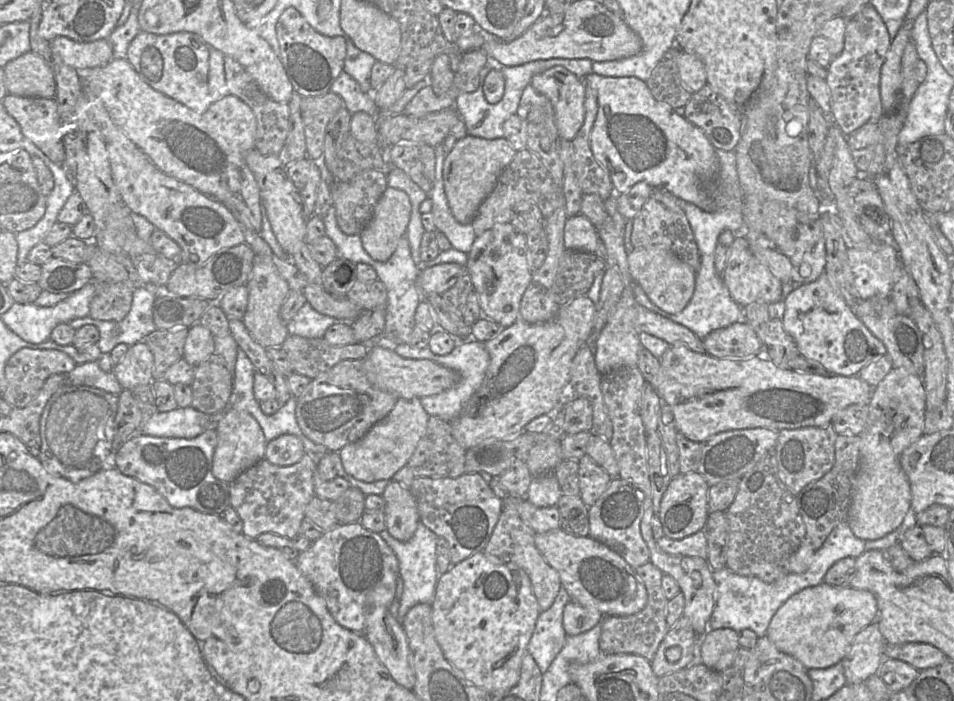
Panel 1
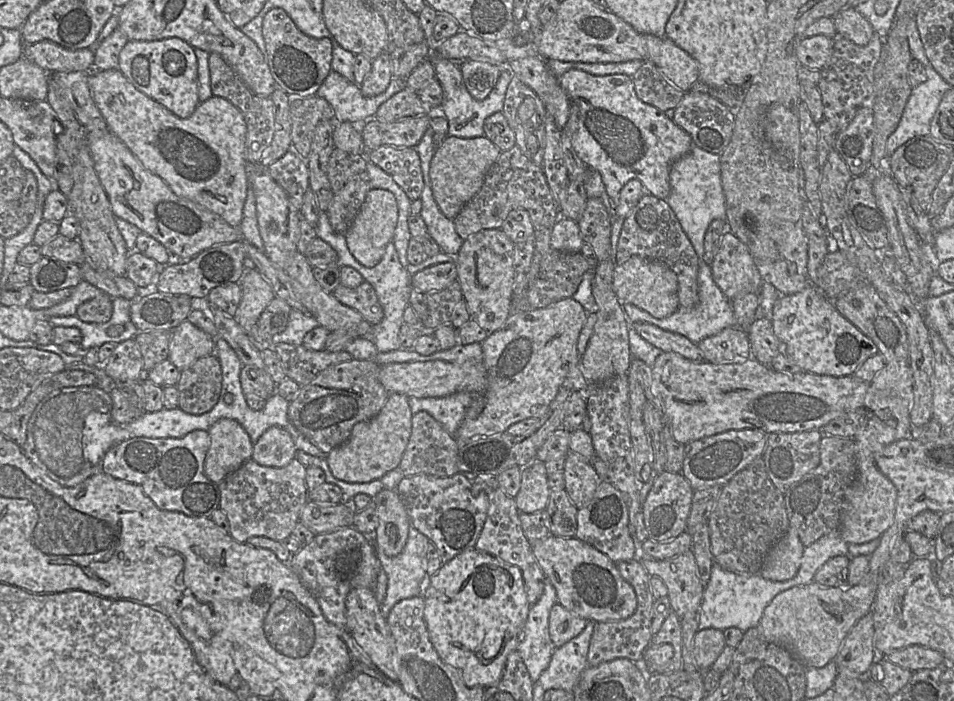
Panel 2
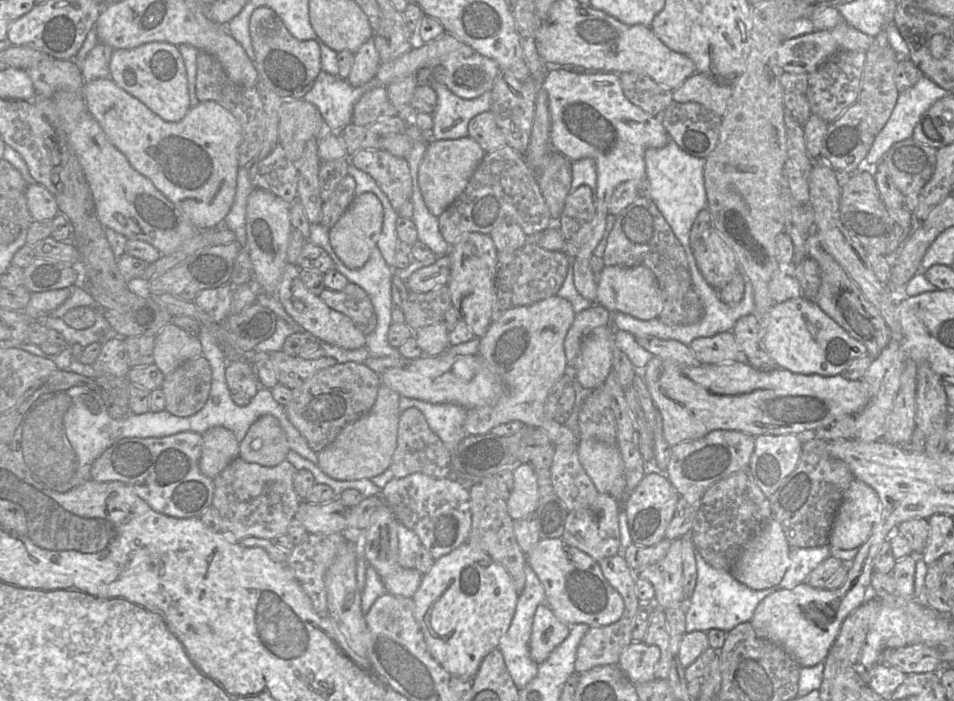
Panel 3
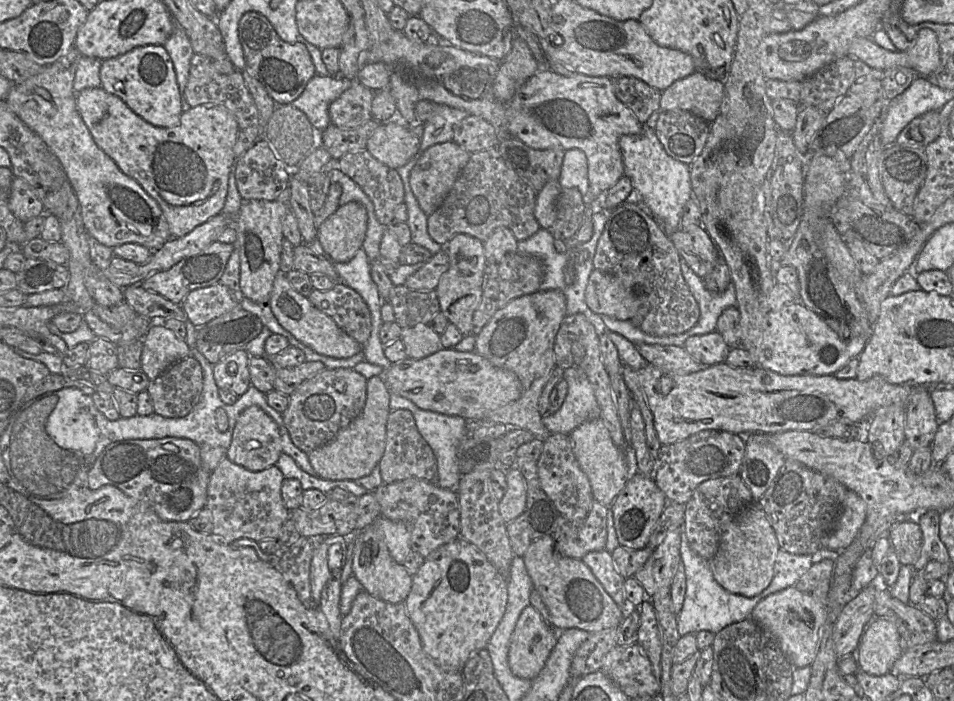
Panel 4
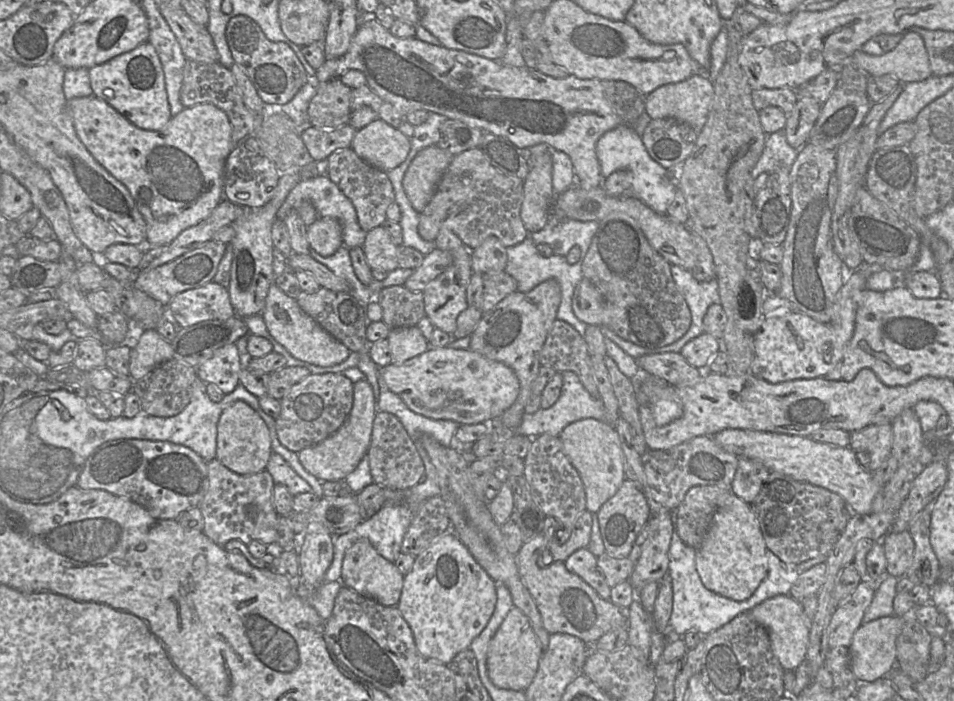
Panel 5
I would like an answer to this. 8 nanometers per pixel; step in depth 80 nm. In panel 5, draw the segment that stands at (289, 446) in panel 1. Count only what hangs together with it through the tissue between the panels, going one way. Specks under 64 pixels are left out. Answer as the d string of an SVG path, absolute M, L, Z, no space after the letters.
M243 401L234 402L220 415L217 424L215 459L240 475L253 475L266 470L271 454L269 429L261 416Z

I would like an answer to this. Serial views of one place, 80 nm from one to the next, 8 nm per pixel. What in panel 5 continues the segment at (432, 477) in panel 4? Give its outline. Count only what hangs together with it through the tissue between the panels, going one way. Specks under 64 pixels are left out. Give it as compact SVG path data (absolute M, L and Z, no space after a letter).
M377 412L366 458L373 483L382 488L408 490L426 478L425 464L414 439L408 434L399 418L391 413Z

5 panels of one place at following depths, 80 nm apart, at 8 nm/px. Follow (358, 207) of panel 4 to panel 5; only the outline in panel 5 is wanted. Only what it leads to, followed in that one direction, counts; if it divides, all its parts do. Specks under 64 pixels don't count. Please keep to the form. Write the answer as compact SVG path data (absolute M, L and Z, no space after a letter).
M320 217L308 227L307 238L312 250L324 256L333 255L345 246L342 238L341 223L331 217Z

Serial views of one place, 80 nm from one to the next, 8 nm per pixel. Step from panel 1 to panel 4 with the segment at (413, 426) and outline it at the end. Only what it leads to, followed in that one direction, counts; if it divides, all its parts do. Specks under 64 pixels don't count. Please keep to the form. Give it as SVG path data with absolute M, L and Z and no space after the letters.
M374 376L367 381L367 397L360 414L337 436L308 453L316 475L331 481L358 480L378 466L386 447L386 425L390 409L391 391L384 378Z

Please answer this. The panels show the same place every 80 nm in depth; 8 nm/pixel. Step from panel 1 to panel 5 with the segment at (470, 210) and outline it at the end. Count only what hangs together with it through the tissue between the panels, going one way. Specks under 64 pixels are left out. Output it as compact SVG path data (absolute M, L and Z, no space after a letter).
M432 145L421 150L412 160L403 179L403 188L412 206L419 213L433 197L439 181L454 154Z

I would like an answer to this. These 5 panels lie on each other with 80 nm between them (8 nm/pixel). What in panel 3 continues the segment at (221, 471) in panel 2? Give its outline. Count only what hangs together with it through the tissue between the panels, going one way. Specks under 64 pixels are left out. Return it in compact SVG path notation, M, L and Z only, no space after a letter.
M218 426L203 434L199 470L210 479L217 477L239 455L234 433Z

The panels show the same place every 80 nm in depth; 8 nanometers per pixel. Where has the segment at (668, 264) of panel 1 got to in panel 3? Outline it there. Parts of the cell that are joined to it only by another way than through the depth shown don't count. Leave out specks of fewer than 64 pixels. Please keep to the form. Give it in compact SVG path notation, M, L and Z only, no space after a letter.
M644 265L633 267L608 266L598 276L596 304L609 312L622 312L641 320L658 318L663 301L654 273Z

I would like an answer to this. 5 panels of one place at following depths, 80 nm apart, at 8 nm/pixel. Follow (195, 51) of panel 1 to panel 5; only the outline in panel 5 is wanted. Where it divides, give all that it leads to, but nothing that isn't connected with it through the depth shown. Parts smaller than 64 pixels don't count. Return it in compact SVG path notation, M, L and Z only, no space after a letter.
M148 42L89 70L94 96L104 100L132 124L144 130L161 130L172 118L164 73L155 48Z

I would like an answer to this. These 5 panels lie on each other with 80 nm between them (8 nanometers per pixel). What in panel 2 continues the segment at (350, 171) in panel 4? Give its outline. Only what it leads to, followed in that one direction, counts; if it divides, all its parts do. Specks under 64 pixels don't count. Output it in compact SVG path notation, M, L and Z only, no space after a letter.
M381 146L369 151L366 156L370 163L391 175L412 201L420 198L425 183L421 160L415 147Z

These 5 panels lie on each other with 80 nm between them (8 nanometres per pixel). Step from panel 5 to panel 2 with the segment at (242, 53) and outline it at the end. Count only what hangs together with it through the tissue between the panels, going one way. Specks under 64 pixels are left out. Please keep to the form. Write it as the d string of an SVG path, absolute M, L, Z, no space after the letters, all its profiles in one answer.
M280 8L270 9L264 15L262 35L267 63L278 89L301 97L315 96L332 71L334 41L331 37L316 39L304 34L287 12Z

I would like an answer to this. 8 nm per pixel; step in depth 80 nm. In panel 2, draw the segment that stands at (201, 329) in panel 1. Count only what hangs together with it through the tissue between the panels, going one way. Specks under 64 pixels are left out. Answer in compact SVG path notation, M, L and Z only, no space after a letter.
M184 321L172 330L168 360L180 371L213 352L213 339L192 323Z

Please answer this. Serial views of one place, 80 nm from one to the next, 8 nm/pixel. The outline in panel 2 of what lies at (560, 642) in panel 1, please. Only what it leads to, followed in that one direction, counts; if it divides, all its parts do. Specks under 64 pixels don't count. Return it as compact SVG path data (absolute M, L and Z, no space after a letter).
M546 581L542 595L529 609L523 635L515 650L533 681L547 668L556 649L549 635L549 615L556 603L556 591Z

